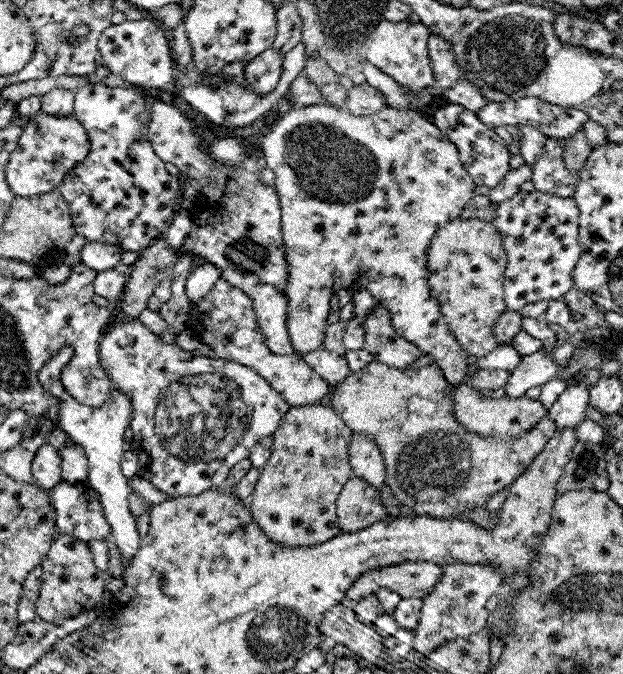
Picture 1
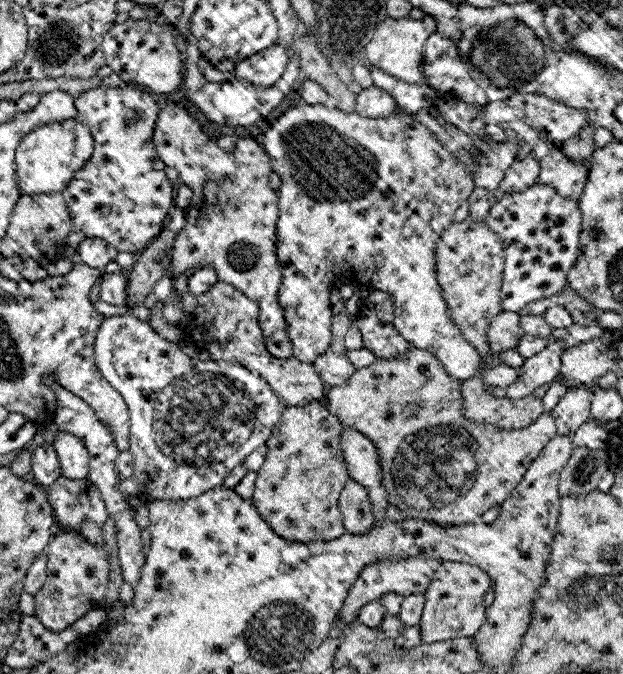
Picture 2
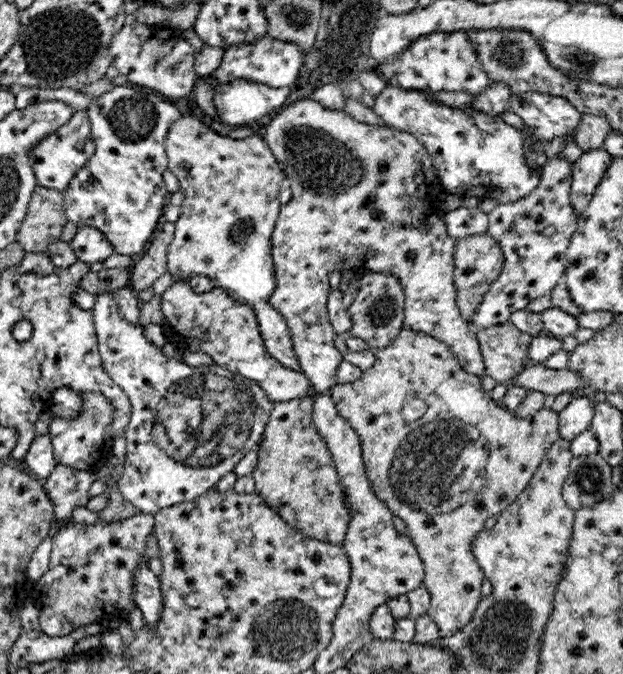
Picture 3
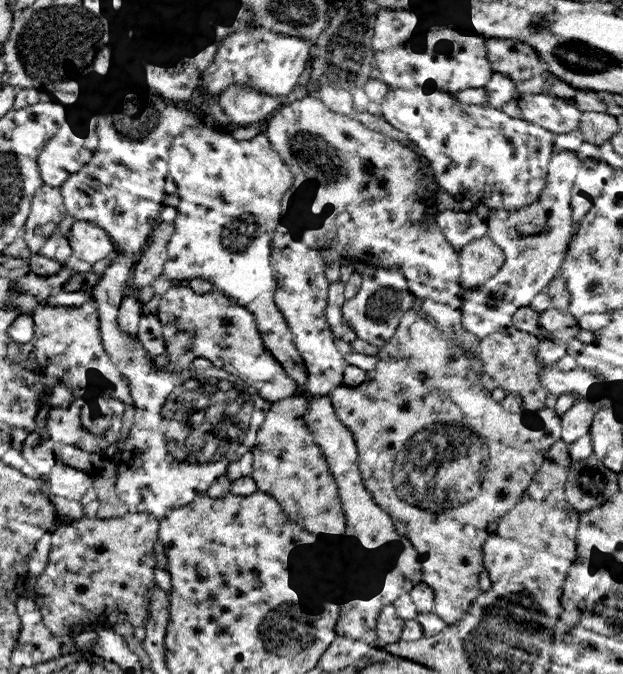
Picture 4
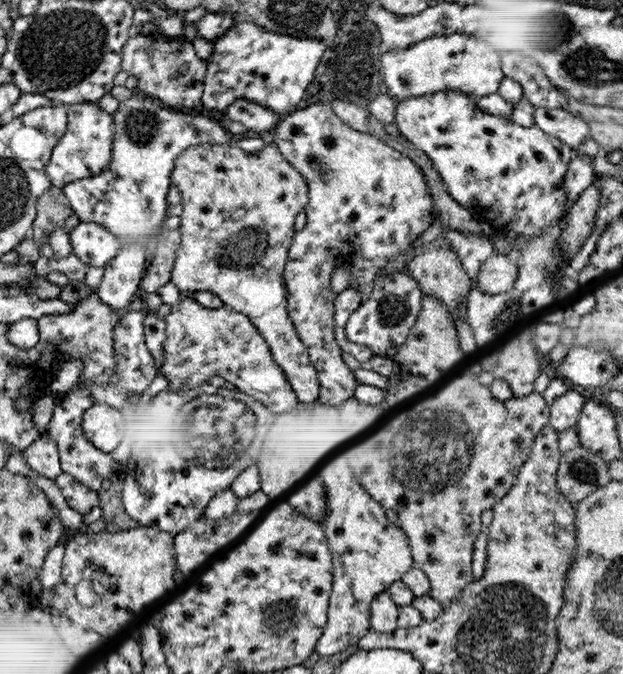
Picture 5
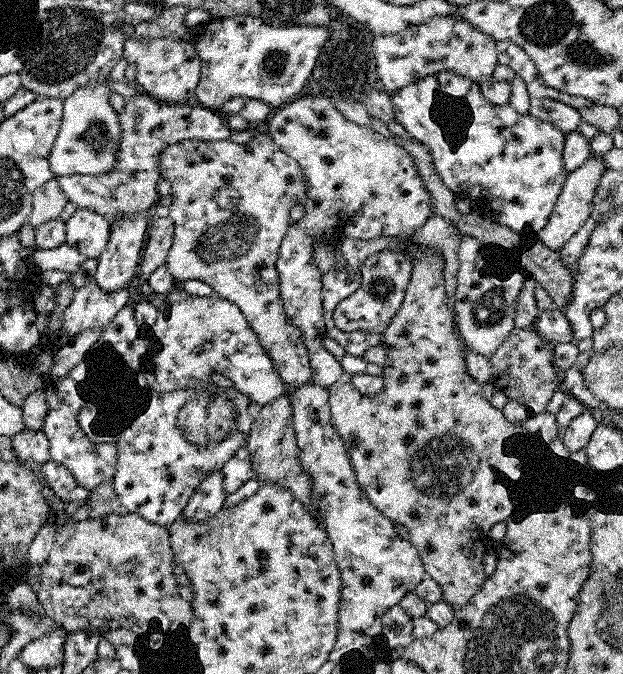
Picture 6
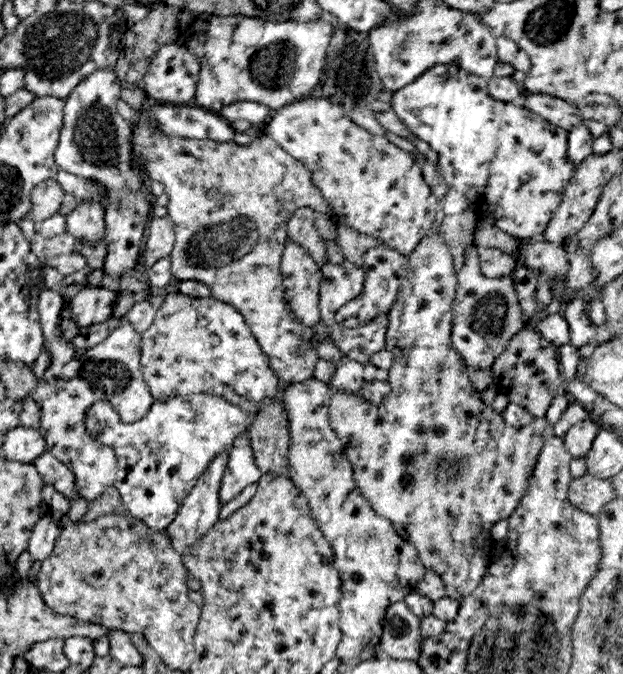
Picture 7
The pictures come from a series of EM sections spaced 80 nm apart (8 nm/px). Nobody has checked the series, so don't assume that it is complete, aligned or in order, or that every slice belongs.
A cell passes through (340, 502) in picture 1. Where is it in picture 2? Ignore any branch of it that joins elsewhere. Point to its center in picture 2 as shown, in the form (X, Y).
(354, 505)

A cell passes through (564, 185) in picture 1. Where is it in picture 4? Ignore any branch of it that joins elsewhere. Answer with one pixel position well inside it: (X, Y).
(591, 176)

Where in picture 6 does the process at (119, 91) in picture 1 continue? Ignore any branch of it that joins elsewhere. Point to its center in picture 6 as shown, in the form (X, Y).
(146, 126)

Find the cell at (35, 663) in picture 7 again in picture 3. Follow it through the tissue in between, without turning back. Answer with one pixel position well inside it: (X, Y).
(32, 646)

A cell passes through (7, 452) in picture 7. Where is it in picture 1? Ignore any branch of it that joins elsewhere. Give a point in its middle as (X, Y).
(46, 471)

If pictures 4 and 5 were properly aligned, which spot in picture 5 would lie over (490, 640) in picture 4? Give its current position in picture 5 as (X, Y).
(483, 631)

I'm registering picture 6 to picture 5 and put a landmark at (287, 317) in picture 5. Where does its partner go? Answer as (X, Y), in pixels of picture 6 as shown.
(277, 303)

